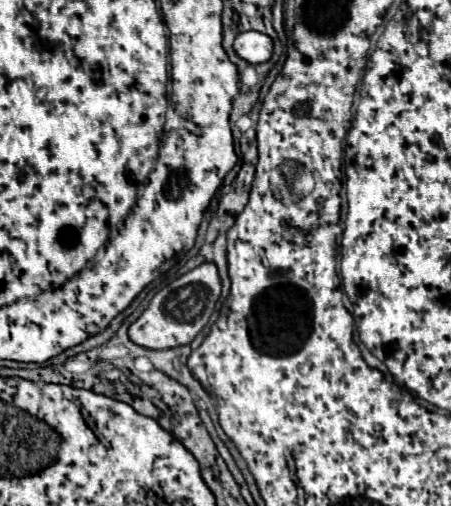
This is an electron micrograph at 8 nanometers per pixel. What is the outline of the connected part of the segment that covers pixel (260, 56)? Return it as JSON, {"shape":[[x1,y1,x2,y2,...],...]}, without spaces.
{"shape":[[241,32,233,42,235,52,247,60,249,64,261,64,267,62,273,54,273,40,263,32]]}

